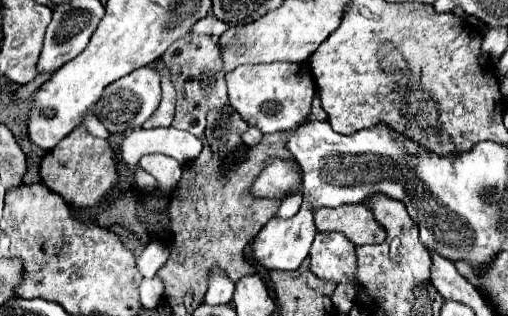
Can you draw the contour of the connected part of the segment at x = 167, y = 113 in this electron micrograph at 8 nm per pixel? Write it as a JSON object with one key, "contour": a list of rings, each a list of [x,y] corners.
{"contour":[[[159,70],[161,74],[161,88],[163,88],[163,98],[159,108],[153,112],[153,116],[145,122],[145,128],[161,128],[161,126],[171,126],[173,122],[173,110],[175,110],[175,88],[171,82],[167,82],[167,74]]]}

